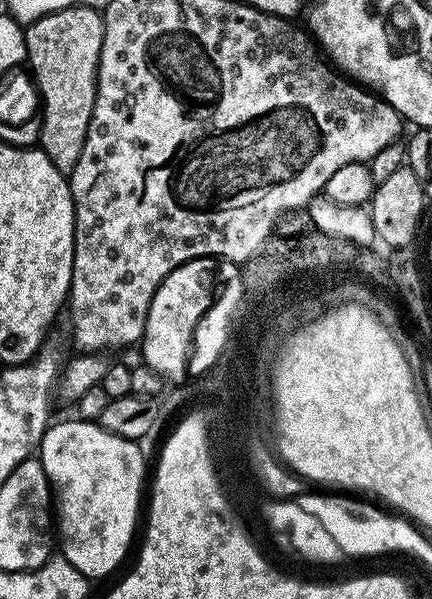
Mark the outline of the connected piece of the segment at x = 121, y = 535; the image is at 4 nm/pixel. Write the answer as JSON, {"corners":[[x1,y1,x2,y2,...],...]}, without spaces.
{"corners":[[77,418,51,423,42,435,40,459,51,489,56,490,56,536,60,541,60,555,91,581,97,582,101,576,116,571,134,540,138,503,144,500,142,479,146,476,146,460,138,448,141,447,135,441,108,434,108,430,96,422]]}

